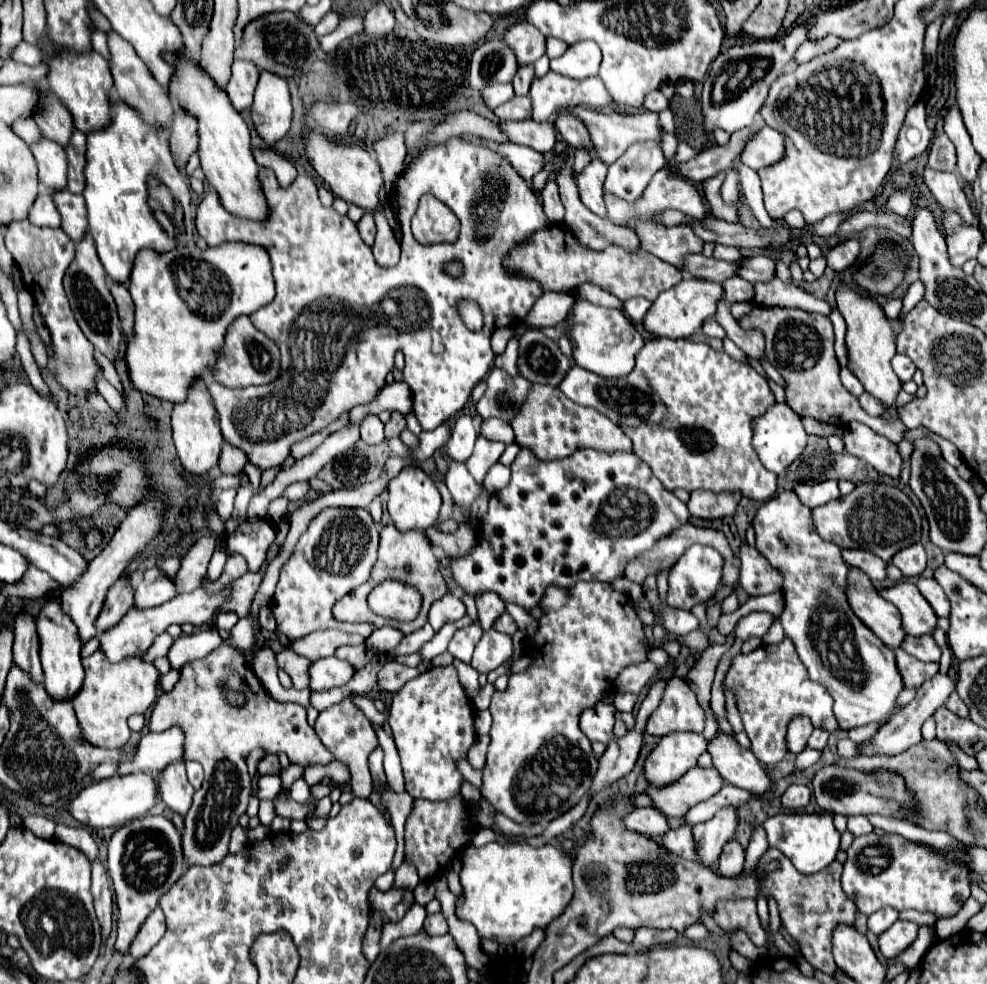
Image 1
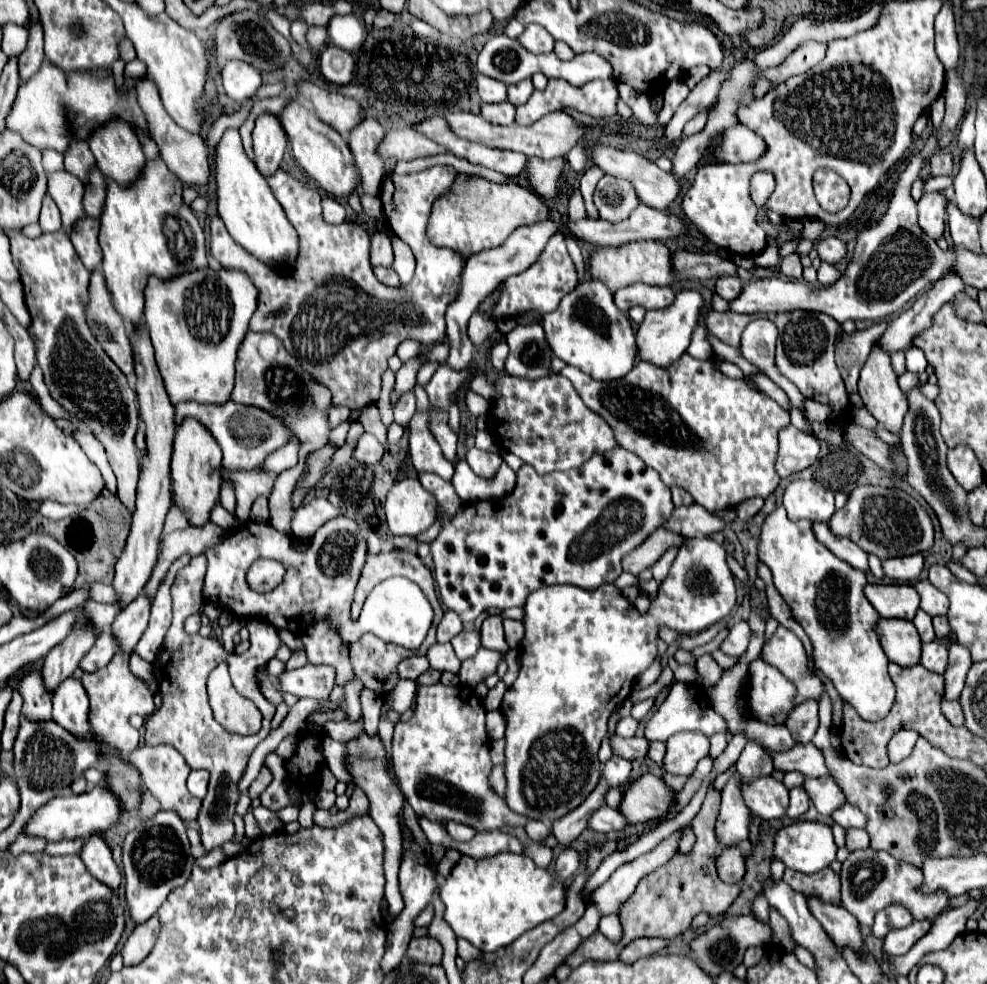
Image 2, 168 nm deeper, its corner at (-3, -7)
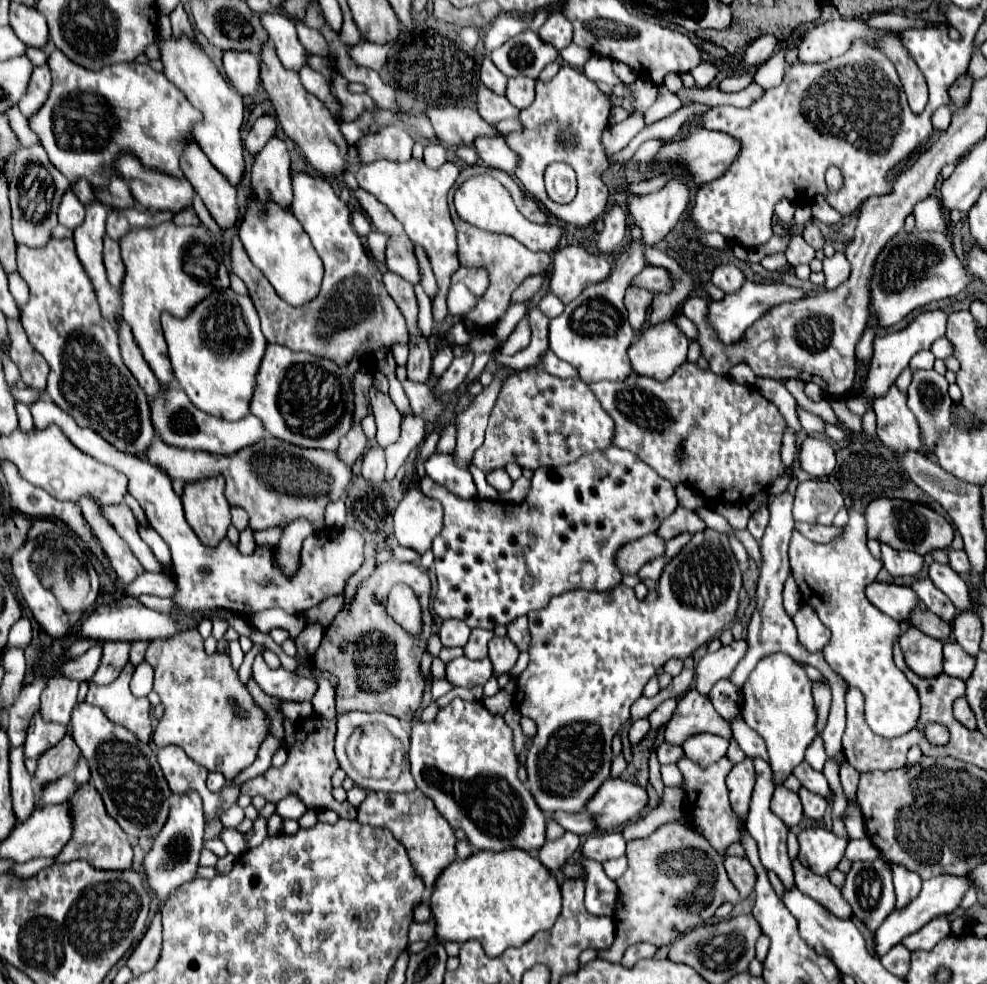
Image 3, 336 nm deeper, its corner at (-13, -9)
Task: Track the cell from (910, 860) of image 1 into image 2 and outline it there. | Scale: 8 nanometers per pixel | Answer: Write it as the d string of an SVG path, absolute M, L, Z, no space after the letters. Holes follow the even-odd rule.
M854 850L848 860L842 864L842 906L858 918L862 926L872 926L874 916L890 904L898 904L906 908L914 920L928 920L940 914L950 906L948 894L920 894L920 886L924 882L922 870L918 866L908 866L908 862L900 862L892 858L886 850Z

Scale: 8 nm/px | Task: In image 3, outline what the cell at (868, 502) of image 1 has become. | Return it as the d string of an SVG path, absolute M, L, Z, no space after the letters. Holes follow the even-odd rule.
M878 498L868 504L864 516L866 516L866 526L868 526L868 538L890 544L896 550L912 550L912 552L924 556L936 548L946 550L954 538L954 530L944 516L936 514L928 506L914 504L908 500Z

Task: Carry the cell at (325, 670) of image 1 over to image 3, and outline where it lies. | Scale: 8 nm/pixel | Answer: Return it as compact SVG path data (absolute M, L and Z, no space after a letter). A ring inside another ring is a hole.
M256 656L254 660L254 680L256 684L268 694L278 700L292 700L292 702L304 702L312 700L316 692L316 684L308 678L302 678L294 672L288 672L284 668L268 668L268 664L262 660L262 656Z

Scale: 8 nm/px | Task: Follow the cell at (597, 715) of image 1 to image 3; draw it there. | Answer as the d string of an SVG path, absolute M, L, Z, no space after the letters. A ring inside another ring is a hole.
M660 744L658 748L658 760L660 764L676 764L680 758L684 758L684 750L682 746L674 746L674 744Z

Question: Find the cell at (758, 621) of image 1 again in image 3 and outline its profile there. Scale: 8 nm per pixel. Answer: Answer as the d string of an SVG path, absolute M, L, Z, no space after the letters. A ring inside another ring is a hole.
M734 640L732 644L722 646L712 654L706 654L696 668L696 690L706 696L718 680L728 678L734 666L746 654L746 646L746 640Z

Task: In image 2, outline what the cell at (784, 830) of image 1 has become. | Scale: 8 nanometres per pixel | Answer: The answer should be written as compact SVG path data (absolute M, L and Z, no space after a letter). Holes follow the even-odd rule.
M800 820L790 826L784 826L774 836L774 858L784 862L788 868L804 872L804 874L814 874L814 872L828 868L836 860L836 850L838 848L832 838L832 828L822 822Z

